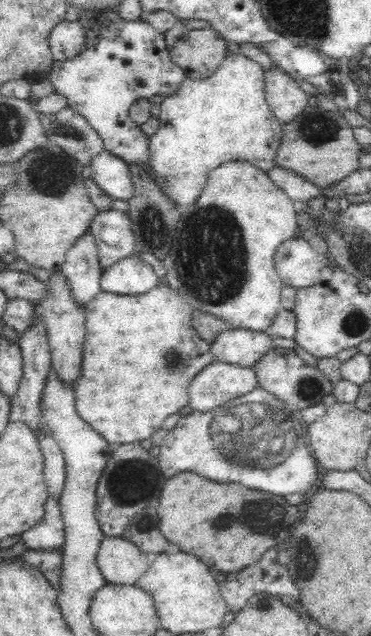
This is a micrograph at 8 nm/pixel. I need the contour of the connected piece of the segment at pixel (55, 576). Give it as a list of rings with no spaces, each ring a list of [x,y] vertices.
[[[63,547],[61,549],[25,549],[18,557],[23,562],[29,562],[31,567],[39,570],[52,589],[59,593],[61,589],[62,569],[63,569]]]

